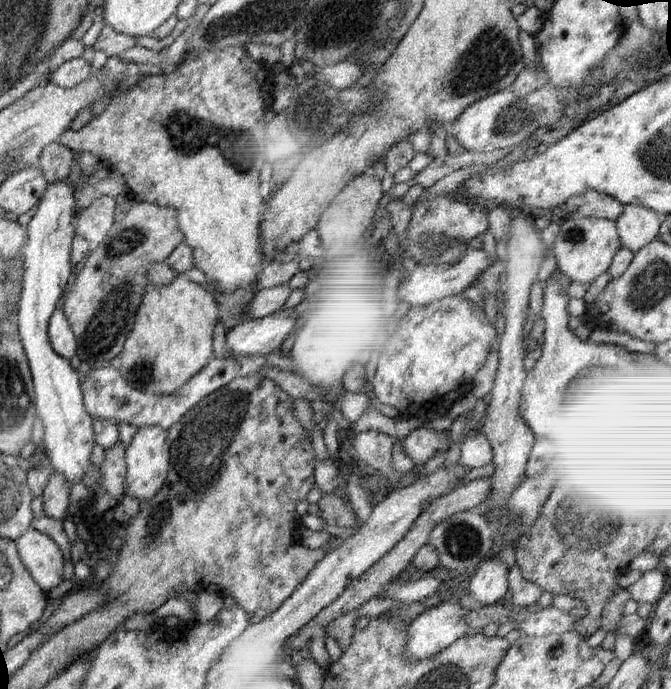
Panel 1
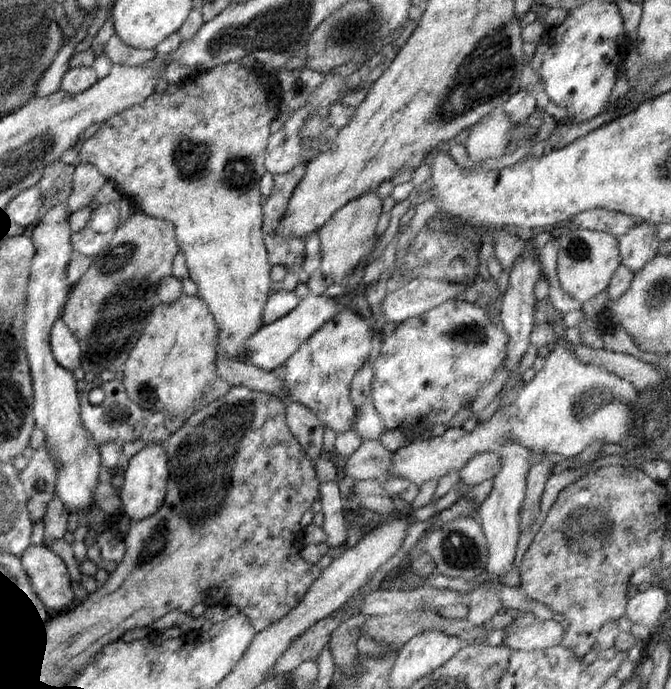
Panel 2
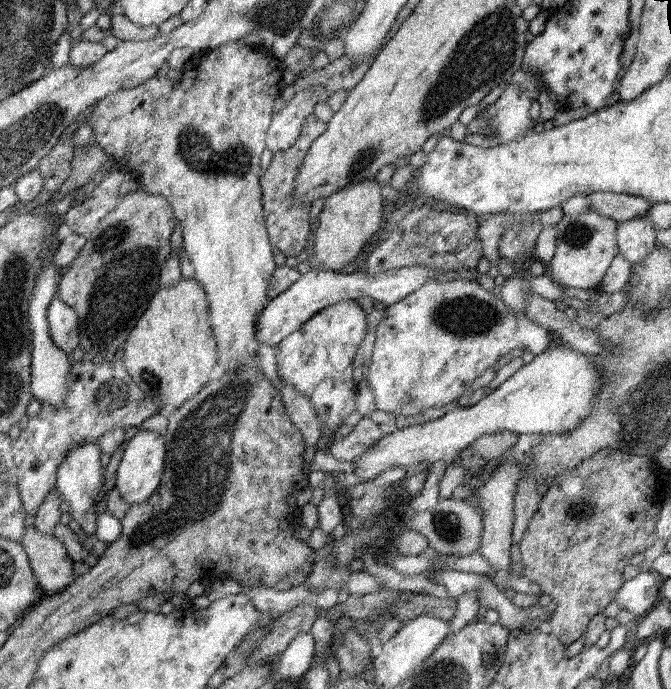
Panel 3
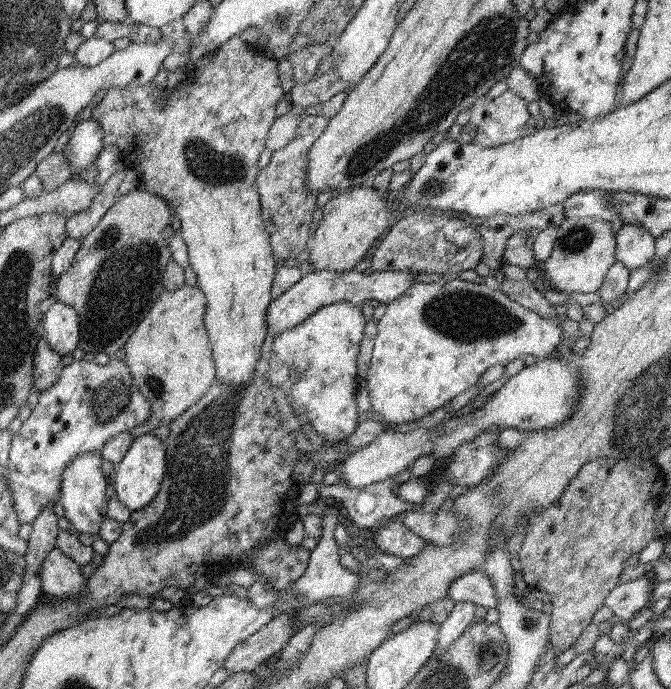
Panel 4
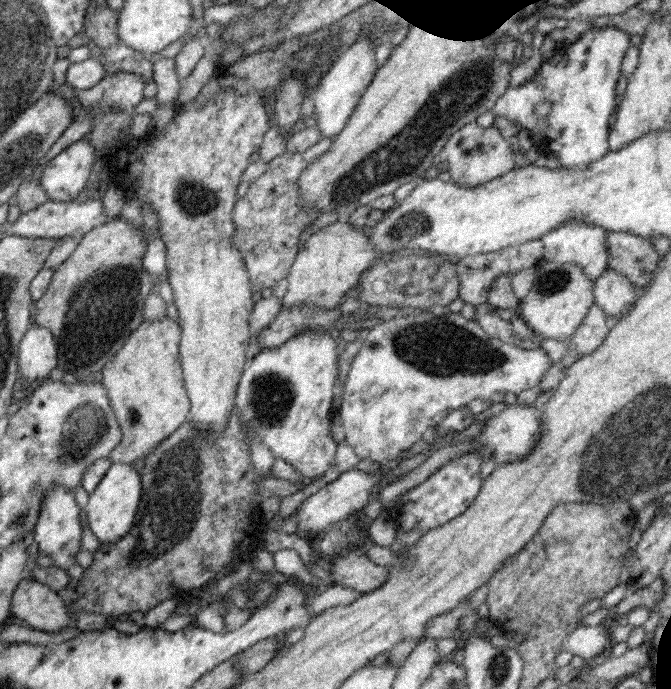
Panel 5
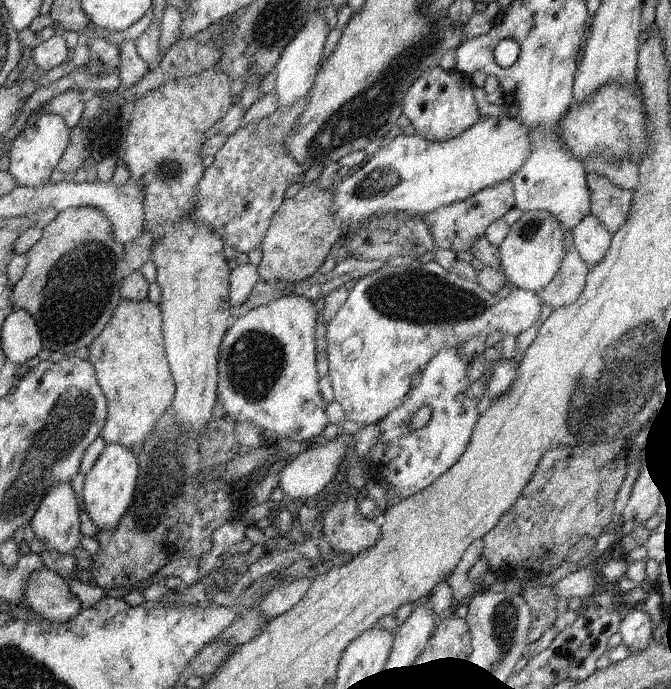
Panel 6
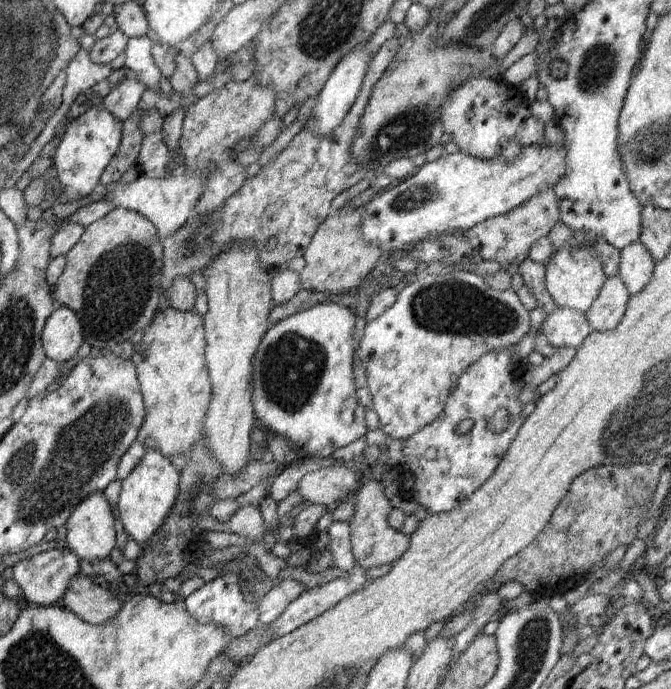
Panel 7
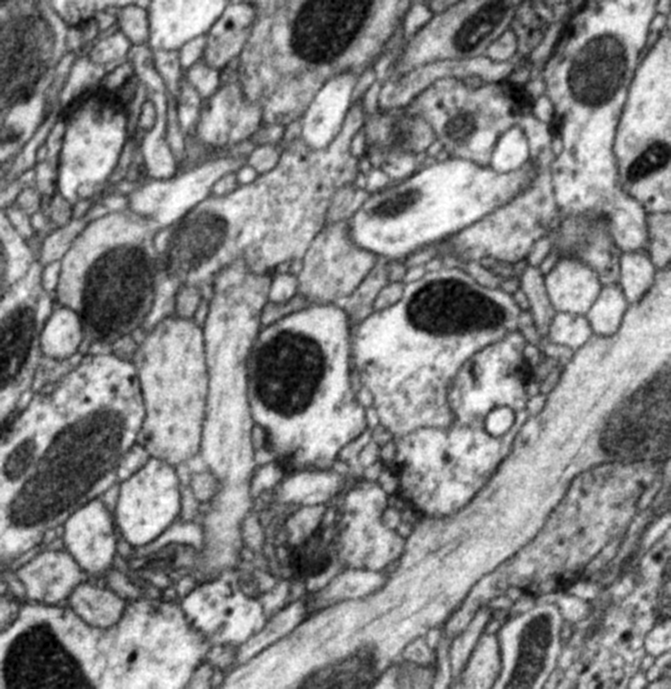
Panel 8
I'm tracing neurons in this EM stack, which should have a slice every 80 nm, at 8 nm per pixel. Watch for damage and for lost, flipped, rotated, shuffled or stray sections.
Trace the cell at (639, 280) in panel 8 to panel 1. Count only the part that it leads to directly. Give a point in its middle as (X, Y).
(637, 226)

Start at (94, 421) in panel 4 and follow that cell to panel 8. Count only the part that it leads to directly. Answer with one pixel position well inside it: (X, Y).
(65, 450)

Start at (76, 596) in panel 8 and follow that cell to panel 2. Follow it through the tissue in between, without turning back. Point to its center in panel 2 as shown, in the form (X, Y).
(49, 576)

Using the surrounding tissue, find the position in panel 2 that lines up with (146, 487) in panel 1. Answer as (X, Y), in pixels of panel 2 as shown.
(148, 498)

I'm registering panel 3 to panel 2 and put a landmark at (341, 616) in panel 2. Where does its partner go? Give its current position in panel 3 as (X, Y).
(338, 595)

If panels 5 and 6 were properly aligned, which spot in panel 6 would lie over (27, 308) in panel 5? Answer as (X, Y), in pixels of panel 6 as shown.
(6, 290)

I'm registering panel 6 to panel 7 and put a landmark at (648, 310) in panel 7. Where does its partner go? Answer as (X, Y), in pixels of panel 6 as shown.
(606, 289)

